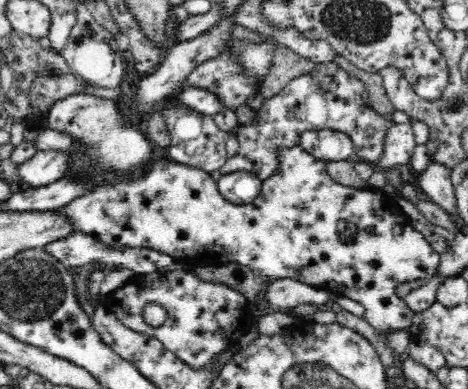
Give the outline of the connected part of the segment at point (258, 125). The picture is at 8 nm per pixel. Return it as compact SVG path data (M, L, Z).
M334 62L316 64L314 71L287 83L274 97L265 99L250 123L239 124L235 129L239 150L228 158L219 170L222 176L235 172L249 172L264 181L280 170L279 153L283 149L300 146L297 138L305 131L332 129L346 133L354 142L358 157L370 162L380 161L384 151L386 119L372 109L364 83L350 76Z

